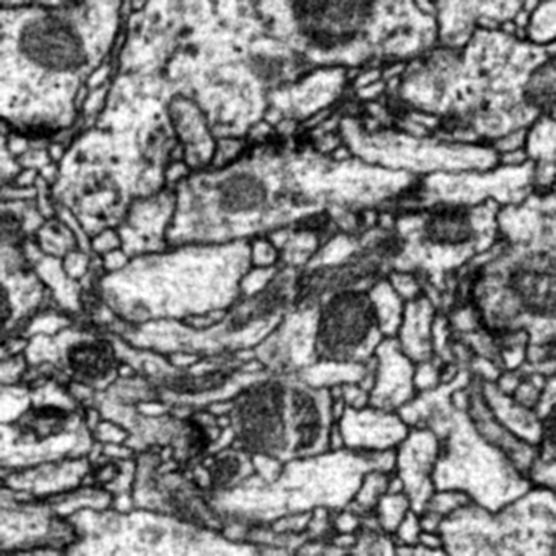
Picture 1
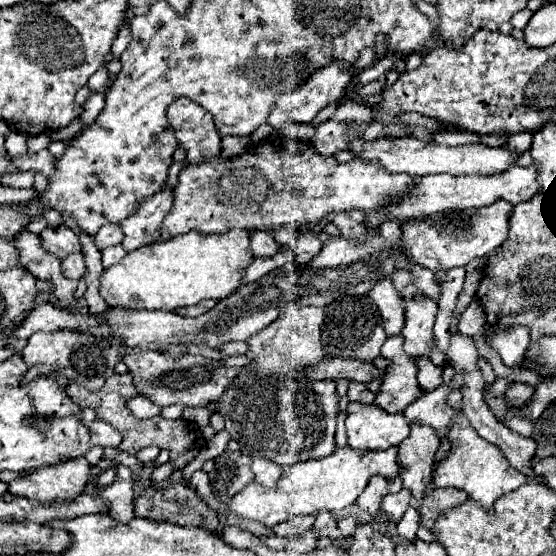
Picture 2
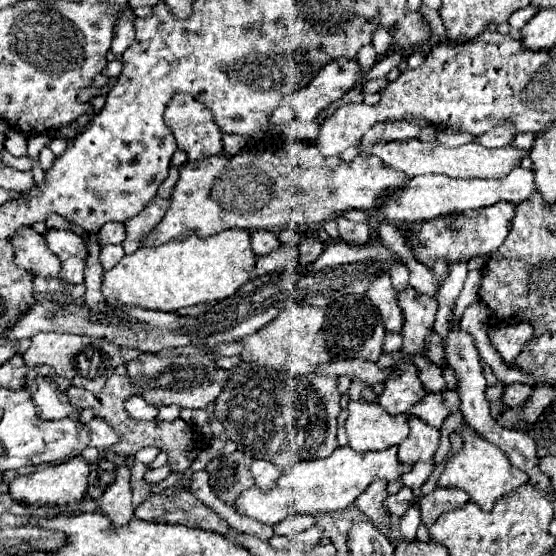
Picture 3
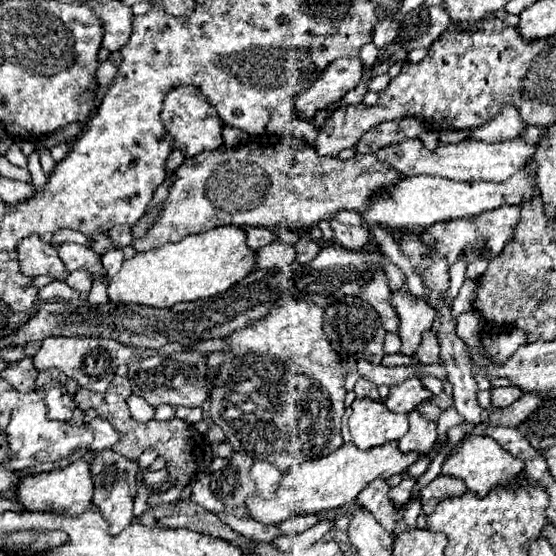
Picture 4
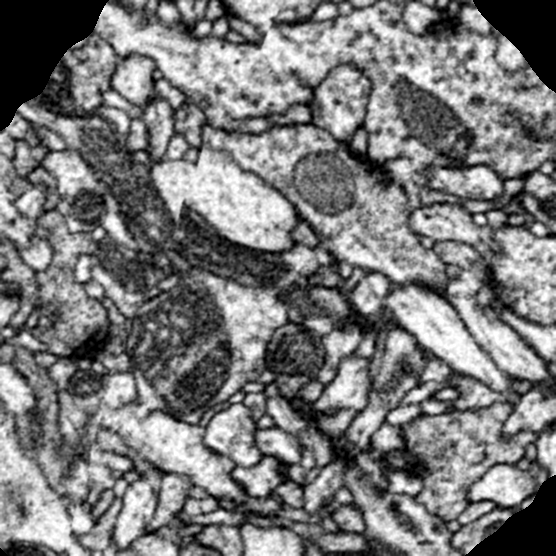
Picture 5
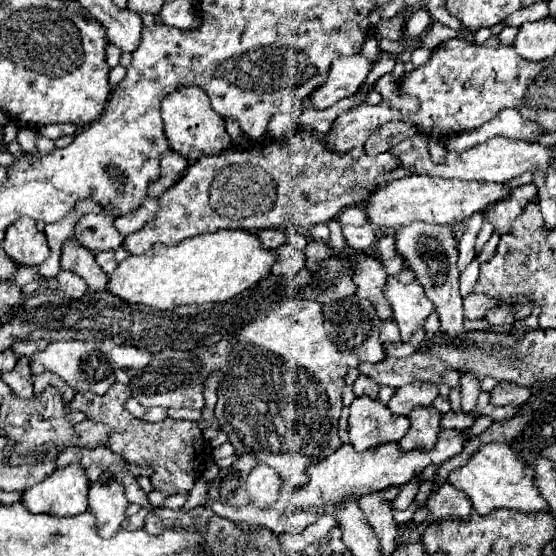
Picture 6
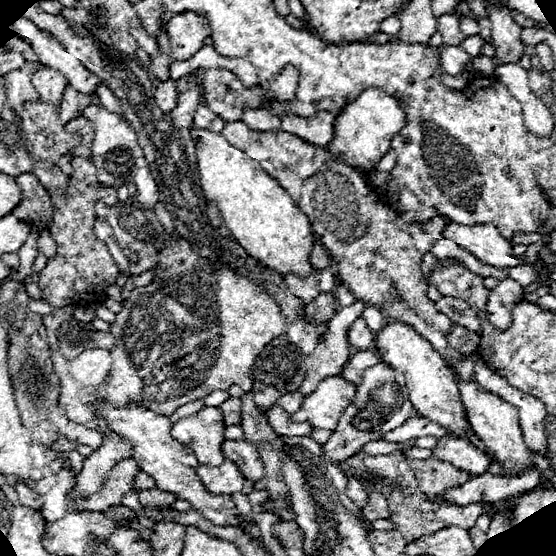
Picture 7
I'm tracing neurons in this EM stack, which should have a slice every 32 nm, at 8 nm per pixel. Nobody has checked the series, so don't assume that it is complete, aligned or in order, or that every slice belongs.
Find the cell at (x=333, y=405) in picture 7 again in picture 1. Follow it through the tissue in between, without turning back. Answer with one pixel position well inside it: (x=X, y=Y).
(x=416, y=334)

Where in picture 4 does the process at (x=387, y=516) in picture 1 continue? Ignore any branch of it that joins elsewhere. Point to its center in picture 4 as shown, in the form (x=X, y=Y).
(x=401, y=495)

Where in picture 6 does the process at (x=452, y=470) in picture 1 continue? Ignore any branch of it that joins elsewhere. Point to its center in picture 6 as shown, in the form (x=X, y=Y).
(x=495, y=478)

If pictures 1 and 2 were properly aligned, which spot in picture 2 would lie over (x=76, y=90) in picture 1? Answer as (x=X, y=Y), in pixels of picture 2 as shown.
(x=75, y=89)

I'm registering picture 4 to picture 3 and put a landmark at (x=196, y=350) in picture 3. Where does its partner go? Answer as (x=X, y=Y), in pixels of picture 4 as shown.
(x=191, y=345)

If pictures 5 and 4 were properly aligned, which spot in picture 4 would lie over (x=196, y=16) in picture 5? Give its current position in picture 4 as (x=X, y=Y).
(x=22, y=168)

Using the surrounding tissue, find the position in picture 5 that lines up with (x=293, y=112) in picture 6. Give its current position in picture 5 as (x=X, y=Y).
(x=417, y=169)

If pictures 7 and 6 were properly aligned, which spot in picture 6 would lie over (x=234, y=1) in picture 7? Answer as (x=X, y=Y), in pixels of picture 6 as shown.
(x=19, y=182)

